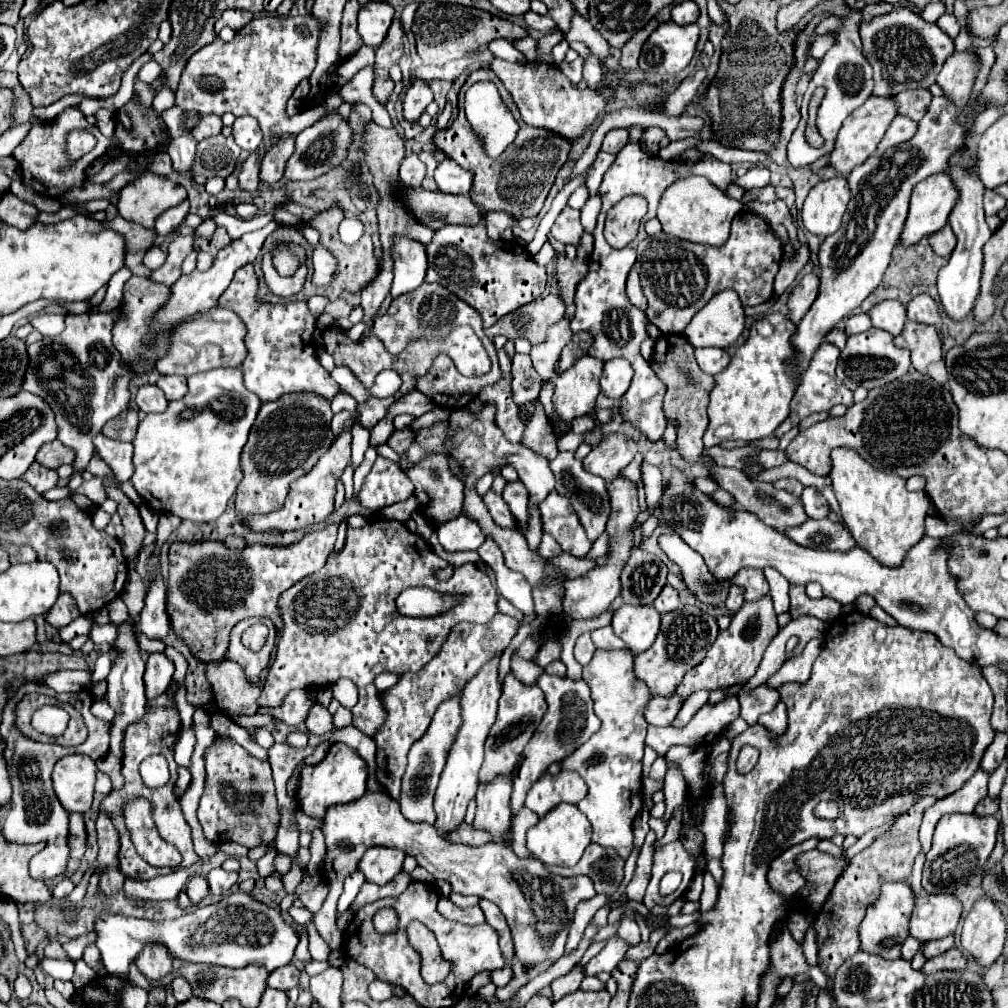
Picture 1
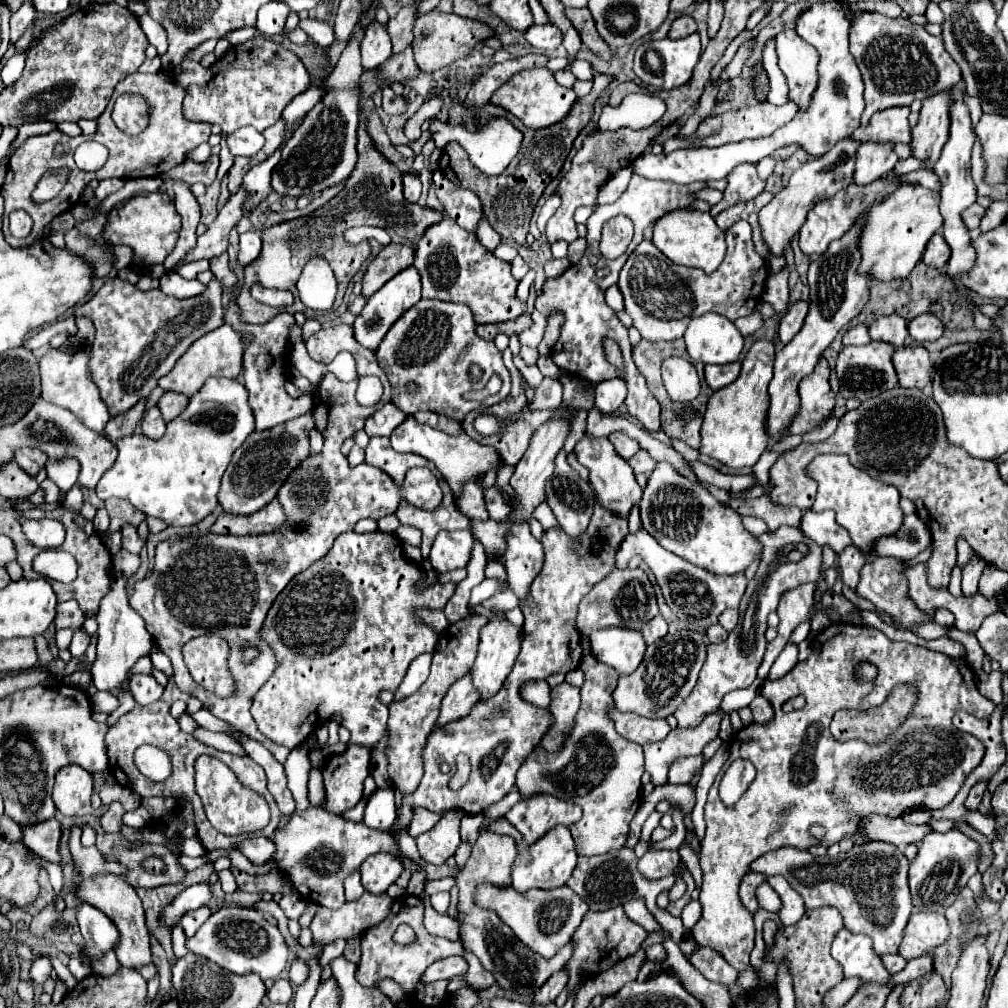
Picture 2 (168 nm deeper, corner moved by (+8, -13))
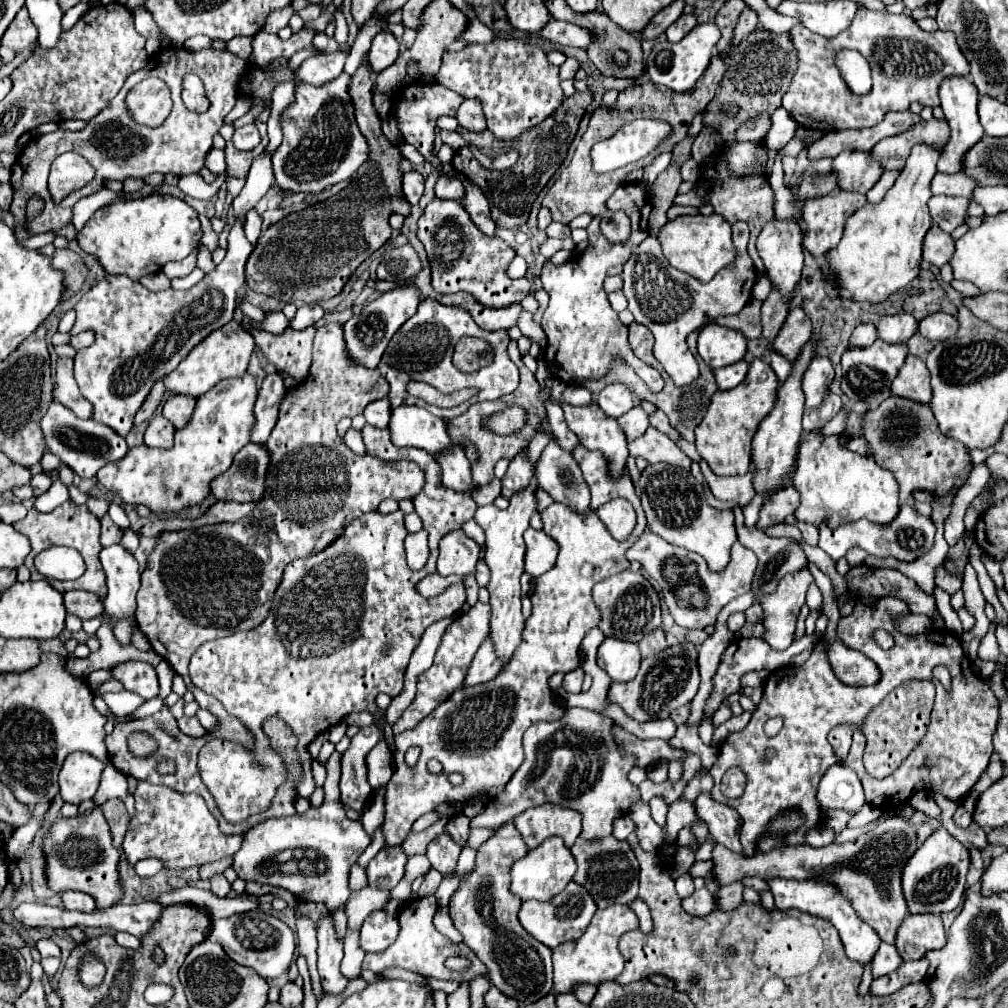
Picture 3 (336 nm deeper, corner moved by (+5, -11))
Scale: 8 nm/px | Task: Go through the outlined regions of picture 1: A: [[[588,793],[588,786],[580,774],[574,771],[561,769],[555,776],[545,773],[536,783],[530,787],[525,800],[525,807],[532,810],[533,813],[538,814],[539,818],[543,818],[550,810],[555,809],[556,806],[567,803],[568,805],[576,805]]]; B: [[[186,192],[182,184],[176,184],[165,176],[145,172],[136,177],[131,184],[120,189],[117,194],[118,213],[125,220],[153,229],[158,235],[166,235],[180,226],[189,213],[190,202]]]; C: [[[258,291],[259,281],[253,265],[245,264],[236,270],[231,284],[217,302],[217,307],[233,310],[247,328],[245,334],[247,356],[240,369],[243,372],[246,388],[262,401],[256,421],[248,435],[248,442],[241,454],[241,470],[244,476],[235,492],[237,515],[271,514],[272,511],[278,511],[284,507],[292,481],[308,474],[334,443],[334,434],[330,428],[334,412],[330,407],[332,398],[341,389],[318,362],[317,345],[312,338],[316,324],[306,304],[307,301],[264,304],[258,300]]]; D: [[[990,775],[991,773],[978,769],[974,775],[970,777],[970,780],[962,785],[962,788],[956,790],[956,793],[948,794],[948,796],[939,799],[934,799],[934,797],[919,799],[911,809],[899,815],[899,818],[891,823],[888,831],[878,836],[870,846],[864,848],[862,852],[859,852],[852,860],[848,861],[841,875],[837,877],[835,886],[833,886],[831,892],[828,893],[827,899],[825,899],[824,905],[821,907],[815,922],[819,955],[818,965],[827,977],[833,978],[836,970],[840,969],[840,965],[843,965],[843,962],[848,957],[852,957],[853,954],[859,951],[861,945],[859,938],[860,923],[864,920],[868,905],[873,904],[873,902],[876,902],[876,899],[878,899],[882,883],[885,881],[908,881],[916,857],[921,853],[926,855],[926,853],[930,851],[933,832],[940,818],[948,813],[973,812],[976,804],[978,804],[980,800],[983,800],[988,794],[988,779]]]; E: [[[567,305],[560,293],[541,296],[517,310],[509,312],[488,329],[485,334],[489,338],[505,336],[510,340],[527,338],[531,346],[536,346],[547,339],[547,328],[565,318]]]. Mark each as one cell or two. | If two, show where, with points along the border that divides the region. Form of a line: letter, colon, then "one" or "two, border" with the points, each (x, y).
A: one
B: two, border (186, 199), (184, 198), (177, 204), (164, 210), (155, 219), (153, 229)
C: two, border (330, 400), (314, 392), (300, 391), (285, 393), (274, 400), (262, 403)
D: two, border (937, 801), (922, 814), (918, 829), (921, 852)
E: one

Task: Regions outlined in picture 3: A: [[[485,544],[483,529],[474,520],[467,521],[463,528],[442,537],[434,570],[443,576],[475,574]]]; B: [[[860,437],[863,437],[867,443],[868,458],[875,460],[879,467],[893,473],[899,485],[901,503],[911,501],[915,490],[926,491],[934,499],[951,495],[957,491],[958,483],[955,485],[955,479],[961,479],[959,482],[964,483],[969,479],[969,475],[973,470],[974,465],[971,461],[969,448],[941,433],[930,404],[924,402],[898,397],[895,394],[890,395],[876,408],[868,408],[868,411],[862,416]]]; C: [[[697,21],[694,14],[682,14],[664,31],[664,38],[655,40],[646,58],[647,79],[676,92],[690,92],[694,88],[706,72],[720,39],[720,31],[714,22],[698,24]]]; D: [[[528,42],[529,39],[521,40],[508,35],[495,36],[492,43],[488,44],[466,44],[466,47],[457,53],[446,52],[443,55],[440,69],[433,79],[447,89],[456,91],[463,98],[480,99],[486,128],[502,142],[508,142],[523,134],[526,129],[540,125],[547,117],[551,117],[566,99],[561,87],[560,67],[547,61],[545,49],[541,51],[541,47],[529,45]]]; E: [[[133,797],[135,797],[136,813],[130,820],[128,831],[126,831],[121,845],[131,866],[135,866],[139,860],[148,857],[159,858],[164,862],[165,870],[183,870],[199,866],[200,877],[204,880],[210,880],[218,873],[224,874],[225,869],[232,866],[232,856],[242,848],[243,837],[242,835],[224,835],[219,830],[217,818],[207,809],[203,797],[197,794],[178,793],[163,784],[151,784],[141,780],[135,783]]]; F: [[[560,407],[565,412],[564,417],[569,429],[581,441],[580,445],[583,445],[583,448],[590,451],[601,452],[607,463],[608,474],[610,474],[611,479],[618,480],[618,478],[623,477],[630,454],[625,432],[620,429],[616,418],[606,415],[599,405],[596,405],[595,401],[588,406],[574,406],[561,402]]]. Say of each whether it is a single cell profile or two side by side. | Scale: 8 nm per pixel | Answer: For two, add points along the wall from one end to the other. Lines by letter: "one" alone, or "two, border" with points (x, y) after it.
A: two, border (462, 528), (471, 539), (481, 550)
B: one
C: two, border (698, 24), (677, 42), (671, 42), (663, 38)
D: one
E: two, border (231, 856), (228, 855), (214, 861), (205, 861), (199, 866)
F: one

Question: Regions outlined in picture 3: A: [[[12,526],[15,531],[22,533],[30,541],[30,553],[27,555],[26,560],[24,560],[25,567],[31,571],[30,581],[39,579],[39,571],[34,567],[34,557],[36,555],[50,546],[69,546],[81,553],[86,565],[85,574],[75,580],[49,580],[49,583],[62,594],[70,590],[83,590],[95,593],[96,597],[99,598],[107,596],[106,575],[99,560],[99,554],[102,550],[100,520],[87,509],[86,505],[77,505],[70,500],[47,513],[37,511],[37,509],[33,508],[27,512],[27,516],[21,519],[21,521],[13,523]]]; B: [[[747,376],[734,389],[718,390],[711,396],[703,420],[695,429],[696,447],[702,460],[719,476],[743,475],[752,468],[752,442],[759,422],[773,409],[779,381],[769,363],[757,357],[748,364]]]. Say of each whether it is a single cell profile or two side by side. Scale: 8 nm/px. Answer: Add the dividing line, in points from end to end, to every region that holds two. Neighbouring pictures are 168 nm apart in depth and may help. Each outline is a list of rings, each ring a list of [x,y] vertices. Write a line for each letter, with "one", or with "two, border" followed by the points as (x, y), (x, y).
A: one
B: one

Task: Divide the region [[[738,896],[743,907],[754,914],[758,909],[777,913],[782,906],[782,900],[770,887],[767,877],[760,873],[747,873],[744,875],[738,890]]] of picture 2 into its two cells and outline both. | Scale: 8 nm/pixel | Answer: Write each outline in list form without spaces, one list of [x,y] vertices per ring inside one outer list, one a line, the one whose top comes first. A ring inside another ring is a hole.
[[[747,873],[744,875],[740,883],[740,888],[738,890],[738,896],[740,902],[742,902],[743,907],[750,913],[754,914],[761,907],[758,905],[757,897],[756,897],[756,889],[760,886],[761,883],[767,881],[767,877],[765,875],[761,875],[760,873]]]
[[[766,881],[761,883],[760,886],[756,889],[756,899],[758,901],[758,905],[767,911],[777,913],[780,911],[780,907],[782,906],[782,900],[778,894],[770,887],[770,884]]]

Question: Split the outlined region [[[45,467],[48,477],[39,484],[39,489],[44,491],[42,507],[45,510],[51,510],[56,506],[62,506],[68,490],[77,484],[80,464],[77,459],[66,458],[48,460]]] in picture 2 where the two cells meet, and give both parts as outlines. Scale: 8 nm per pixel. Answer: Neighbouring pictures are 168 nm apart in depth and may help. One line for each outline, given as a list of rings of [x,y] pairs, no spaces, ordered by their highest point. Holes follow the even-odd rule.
[[[74,458],[48,460],[45,467],[47,478],[55,483],[60,491],[58,506],[62,506],[68,490],[71,489],[74,484],[77,484],[80,472],[79,461]]]
[[[48,478],[44,479],[44,481],[39,484],[39,489],[44,491],[44,505],[42,507],[45,508],[45,510],[51,510],[58,506],[60,491],[55,483]]]

